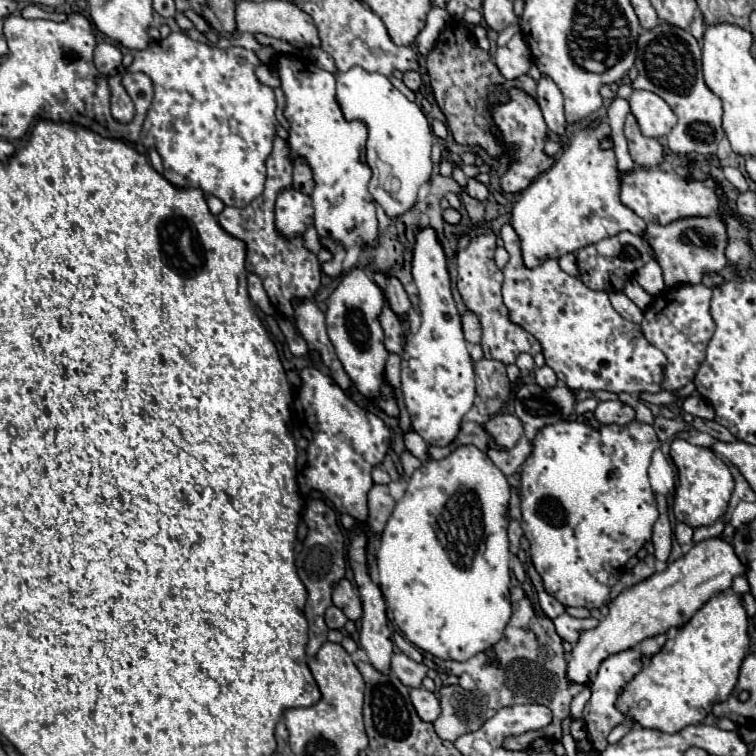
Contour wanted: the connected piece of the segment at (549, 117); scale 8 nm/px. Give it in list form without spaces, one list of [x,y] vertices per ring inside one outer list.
[[[542,77],[538,81],[536,101],[538,101],[540,109],[542,109],[542,115],[544,115],[544,121],[548,125],[548,131],[562,137],[566,133],[564,103],[562,103],[560,89],[554,85],[554,81],[550,81],[550,77]]]

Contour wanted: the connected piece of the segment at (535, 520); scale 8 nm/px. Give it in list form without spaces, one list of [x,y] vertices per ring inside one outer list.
[[[558,421],[554,425],[548,425],[546,429],[540,429],[536,439],[532,441],[532,455],[526,459],[524,467],[522,467],[522,487],[520,487],[520,499],[522,499],[522,529],[524,529],[524,537],[530,541],[530,557],[534,563],[534,569],[538,571],[538,575],[544,581],[544,589],[546,593],[550,593],[554,599],[558,599],[564,607],[586,607],[586,609],[594,609],[594,607],[602,607],[610,601],[610,589],[618,583],[618,579],[624,573],[624,565],[650,541],[652,537],[652,527],[658,519],[658,507],[656,507],[656,495],[650,489],[648,483],[648,467],[650,467],[650,457],[652,451],[660,445],[656,431],[652,425],[646,423],[638,423],[632,421],[624,427],[620,425],[602,425],[600,429],[594,429],[590,425],[584,425],[580,421]]]

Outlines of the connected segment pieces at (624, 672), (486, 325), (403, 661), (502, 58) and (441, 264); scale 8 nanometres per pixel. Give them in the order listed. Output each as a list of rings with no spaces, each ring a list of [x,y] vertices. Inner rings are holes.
[[[626,649],[622,653],[616,653],[616,655],[610,655],[606,661],[602,661],[600,669],[598,669],[598,675],[594,677],[594,683],[592,683],[592,697],[584,709],[584,725],[588,729],[588,737],[590,737],[590,743],[596,751],[604,751],[608,747],[608,733],[626,719],[624,713],[620,713],[616,709],[616,701],[618,701],[618,695],[620,691],[626,687],[626,683],[636,675],[640,673],[644,667],[644,659],[642,659],[642,653],[638,653],[636,649]]]
[[[492,231],[486,233],[466,233],[458,239],[458,291],[466,303],[466,307],[480,319],[484,337],[482,337],[482,349],[486,359],[498,359],[504,365],[510,365],[516,361],[520,353],[536,355],[542,351],[540,341],[532,337],[528,331],[524,331],[518,323],[514,323],[508,315],[508,309],[500,295],[502,285],[502,271],[494,263],[494,251],[496,251],[496,235]]]
[[[396,653],[392,657],[392,673],[406,685],[406,687],[420,687],[422,679],[426,677],[428,667],[424,663],[412,661],[404,653]]]
[[[516,33],[506,47],[496,51],[494,63],[506,79],[518,79],[520,75],[528,73],[532,57],[530,57],[530,47],[526,45],[522,33]]]
[[[424,227],[416,237],[412,275],[414,275],[416,287],[420,291],[422,325],[420,325],[418,333],[412,335],[408,339],[408,343],[404,345],[402,393],[404,393],[408,413],[412,417],[414,431],[420,433],[422,439],[428,445],[442,445],[444,447],[444,445],[450,445],[454,441],[454,437],[458,435],[462,417],[470,411],[470,407],[474,403],[476,389],[474,389],[474,365],[472,365],[470,353],[466,349],[466,341],[464,341],[464,335],[462,335],[462,321],[460,321],[460,315],[458,315],[458,309],[454,305],[452,291],[450,291],[450,277],[448,277],[448,269],[446,269],[446,257],[444,257],[444,251],[442,251],[442,247],[436,239],[434,229],[430,229],[430,227]]]

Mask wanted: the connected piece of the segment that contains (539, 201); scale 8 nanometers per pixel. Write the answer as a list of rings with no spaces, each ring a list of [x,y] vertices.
[[[606,121],[578,131],[564,155],[544,175],[534,179],[514,203],[512,227],[520,235],[522,257],[528,267],[536,267],[536,259],[558,259],[620,231],[644,233],[646,223],[620,201],[620,171],[614,151],[600,147],[604,139],[610,139]]]

